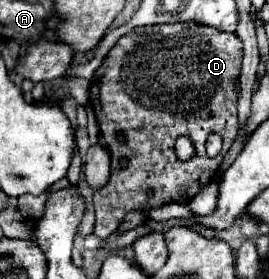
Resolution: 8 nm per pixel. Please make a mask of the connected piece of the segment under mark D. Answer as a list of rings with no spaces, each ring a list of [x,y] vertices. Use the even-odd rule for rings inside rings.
[[[177,22],[177,24],[161,24],[161,26],[141,26],[141,28],[135,28],[131,30],[129,34],[121,36],[117,40],[117,44],[109,50],[107,58],[103,60],[101,68],[97,68],[93,80],[91,80],[91,90],[89,90],[89,100],[91,100],[91,106],[93,106],[93,112],[95,112],[95,118],[97,118],[97,124],[99,124],[99,130],[101,130],[101,136],[105,138],[107,146],[109,146],[109,152],[111,152],[111,176],[109,176],[109,182],[101,188],[101,190],[95,190],[95,196],[93,196],[93,206],[95,206],[95,214],[97,214],[97,222],[95,222],[95,230],[93,234],[101,240],[109,238],[117,228],[119,224],[123,222],[125,214],[131,212],[131,210],[143,210],[143,208],[153,208],[153,206],[161,206],[161,204],[167,204],[167,202],[181,202],[181,204],[187,204],[203,186],[207,186],[231,142],[233,142],[233,136],[237,134],[237,100],[239,100],[239,68],[241,68],[241,60],[243,60],[243,44],[241,40],[231,34],[231,32],[219,32],[219,30],[213,30],[211,26],[203,26],[203,24],[185,24],[185,22]],[[115,130],[117,132],[123,132],[125,136],[125,142],[117,142],[115,140]],[[211,132],[217,132],[221,138],[223,138],[223,148],[221,152],[215,156],[215,158],[207,158],[205,154],[205,140],[207,140],[207,134]],[[181,136],[187,136],[191,142],[193,142],[193,148],[195,148],[195,154],[189,158],[189,160],[179,160],[177,154],[175,154],[175,140],[181,138]]]

